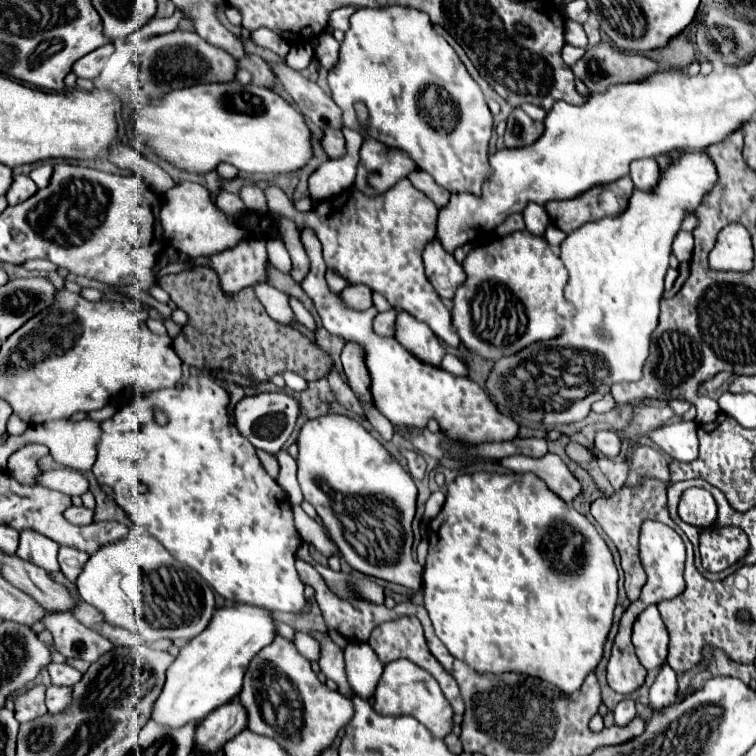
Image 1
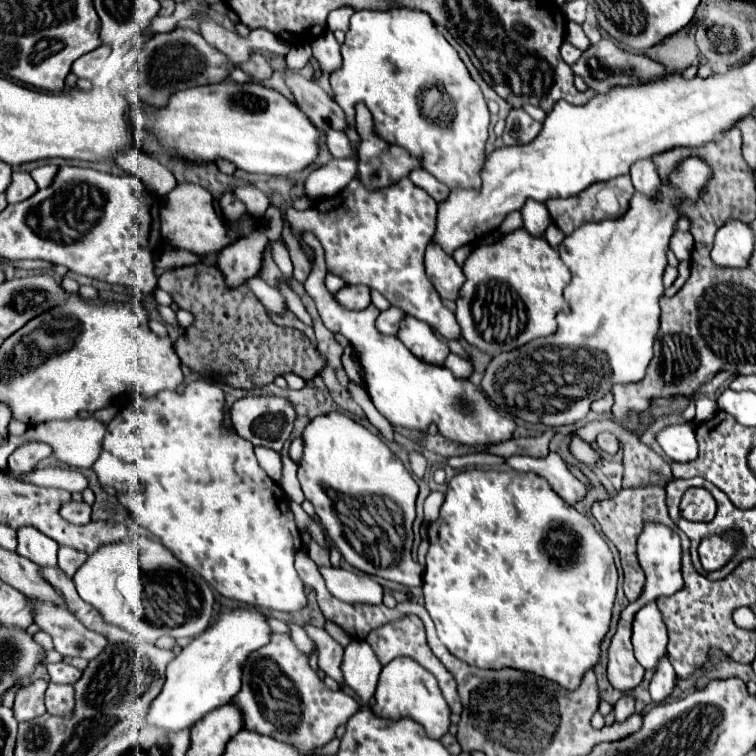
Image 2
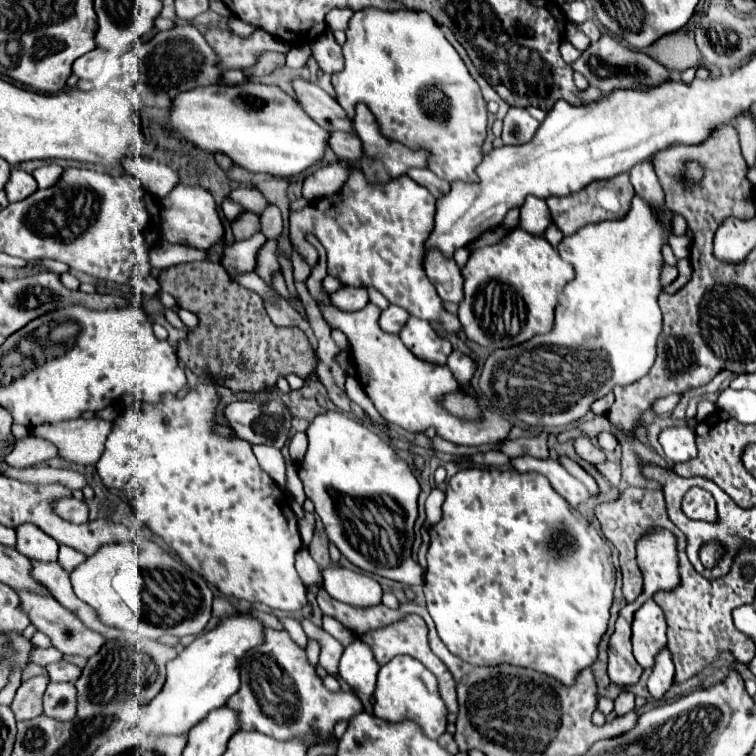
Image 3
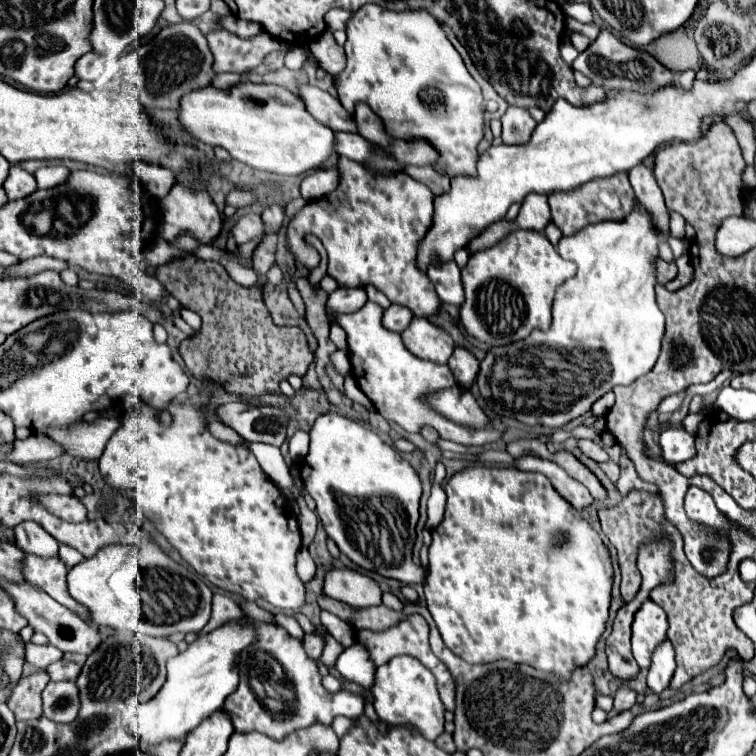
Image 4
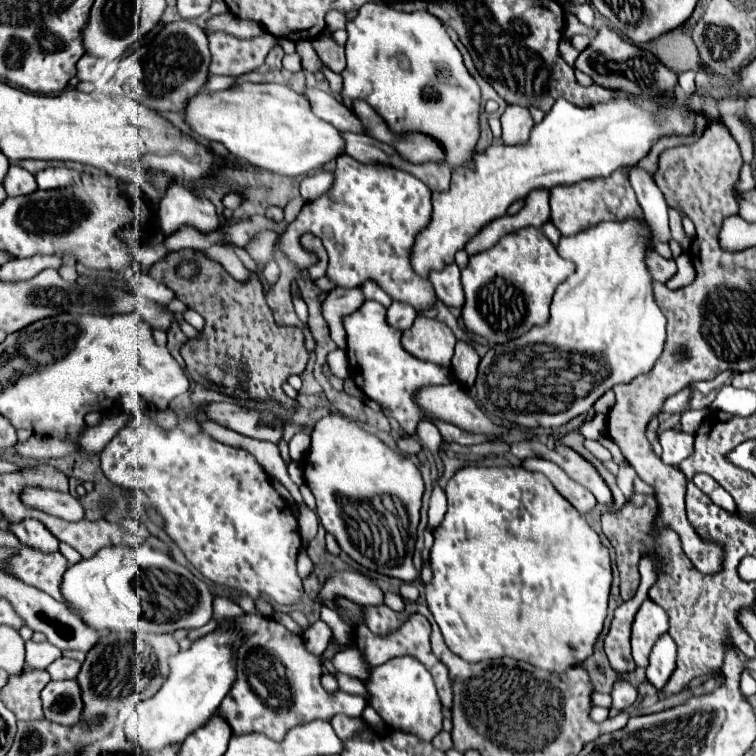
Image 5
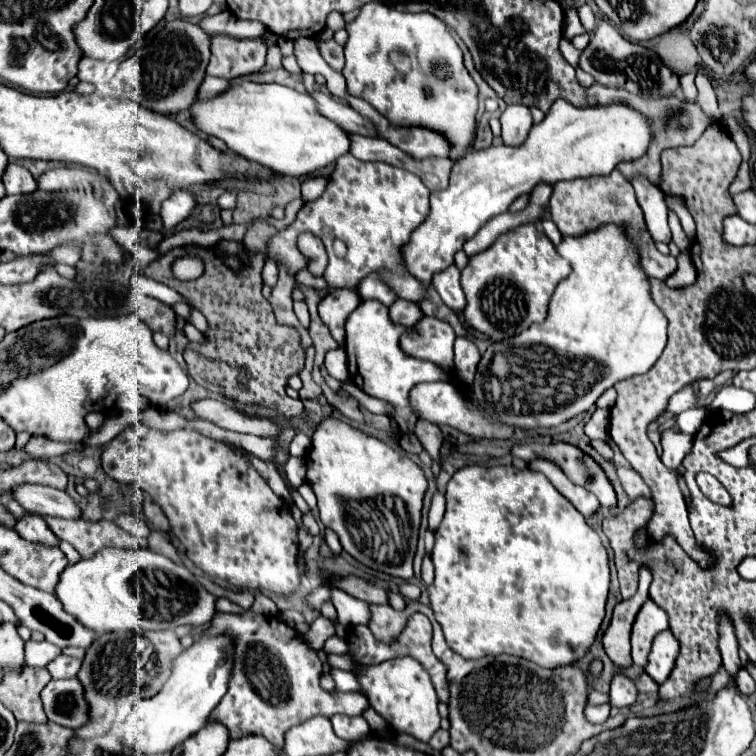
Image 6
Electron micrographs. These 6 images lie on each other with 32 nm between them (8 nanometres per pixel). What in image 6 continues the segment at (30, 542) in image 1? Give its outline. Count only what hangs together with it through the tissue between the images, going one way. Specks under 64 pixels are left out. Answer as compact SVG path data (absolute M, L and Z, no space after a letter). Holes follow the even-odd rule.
M24 516L24 518L20 518L20 520L16 522L14 530L16 530L24 540L34 542L34 544L56 546L56 544L60 542L40 516Z

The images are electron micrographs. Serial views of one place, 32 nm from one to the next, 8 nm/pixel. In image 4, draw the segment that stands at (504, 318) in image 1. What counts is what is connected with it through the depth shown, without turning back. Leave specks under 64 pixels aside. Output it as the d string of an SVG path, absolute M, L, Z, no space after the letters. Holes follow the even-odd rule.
M516 230L492 248L470 254L462 270L466 300L460 306L464 330L486 346L524 340L532 330L548 330L556 288L576 273L576 265L560 258L542 232Z

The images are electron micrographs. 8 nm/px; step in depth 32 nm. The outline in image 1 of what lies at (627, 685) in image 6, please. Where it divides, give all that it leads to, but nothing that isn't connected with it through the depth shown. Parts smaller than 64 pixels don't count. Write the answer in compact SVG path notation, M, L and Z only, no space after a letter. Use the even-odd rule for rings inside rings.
M624 700L624 702L620 702L620 704L616 706L616 710L614 710L614 724L616 724L616 726L624 726L624 724L628 724L634 716L636 716L634 702Z

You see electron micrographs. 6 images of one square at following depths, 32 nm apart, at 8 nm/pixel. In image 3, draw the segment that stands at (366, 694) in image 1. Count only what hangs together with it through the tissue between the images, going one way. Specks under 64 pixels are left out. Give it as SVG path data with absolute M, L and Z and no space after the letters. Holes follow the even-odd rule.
M354 640L340 658L340 676L342 680L354 688L356 696L362 700L364 708L372 706L370 698L376 686L376 672L380 670L380 664L376 664L376 658L372 656L372 650L362 640Z

